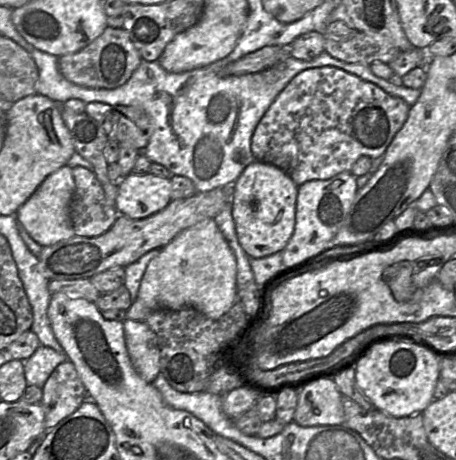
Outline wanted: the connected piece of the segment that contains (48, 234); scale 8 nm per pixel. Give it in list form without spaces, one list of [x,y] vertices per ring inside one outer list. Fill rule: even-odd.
[[[63,166],[49,175],[32,196],[18,209],[16,219],[28,234],[42,247],[52,246],[75,236],[70,204],[75,191],[72,168]]]

